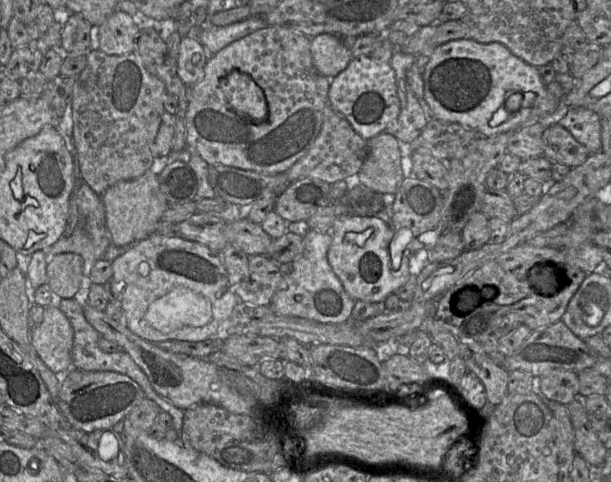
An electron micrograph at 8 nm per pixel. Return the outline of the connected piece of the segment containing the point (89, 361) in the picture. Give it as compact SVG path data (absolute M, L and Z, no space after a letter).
M74 298L61 299L59 309L68 318L73 330L72 368L84 371L113 371L128 376L142 388L146 398L152 400L161 411L168 413L172 417L173 428L178 433L178 439L180 439L185 410L174 406L170 401L161 397L153 389L145 373L133 361L128 353L123 350L119 350L114 353L106 353L100 349L98 346L100 334L86 320L83 313L83 306L77 300Z

